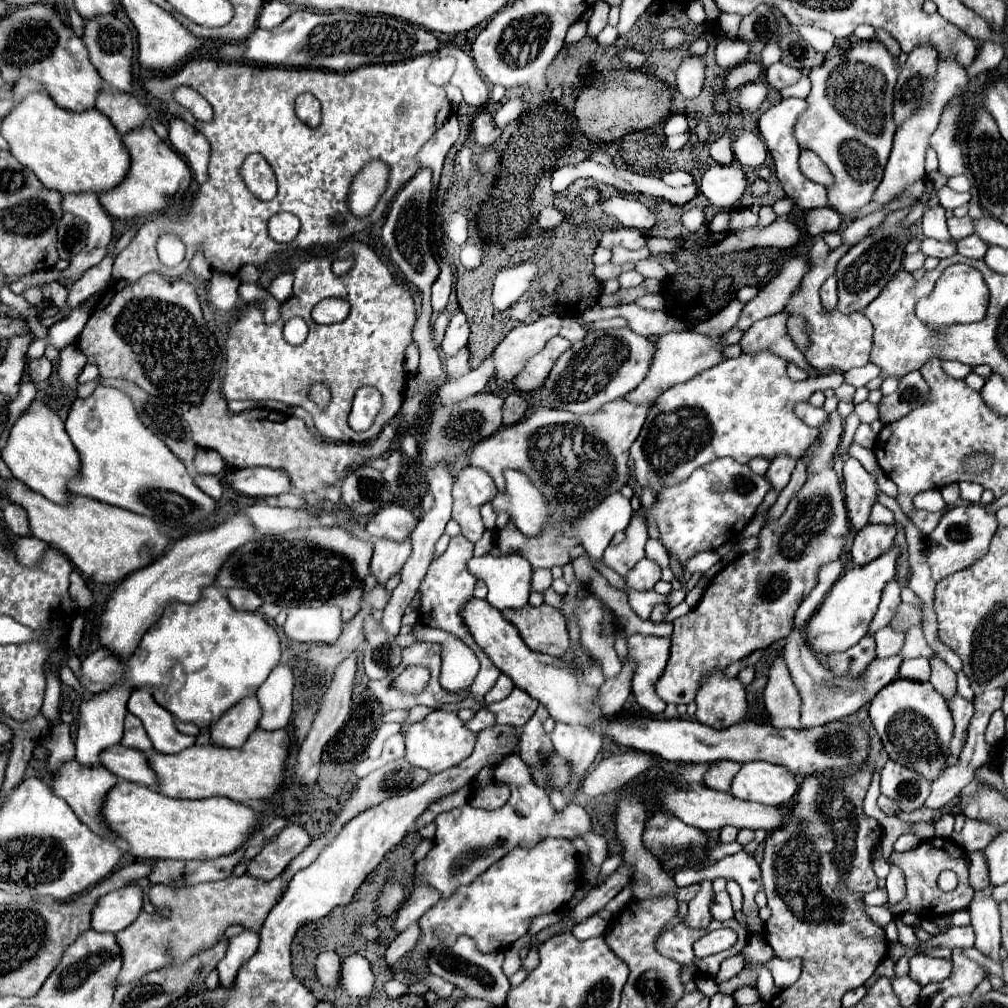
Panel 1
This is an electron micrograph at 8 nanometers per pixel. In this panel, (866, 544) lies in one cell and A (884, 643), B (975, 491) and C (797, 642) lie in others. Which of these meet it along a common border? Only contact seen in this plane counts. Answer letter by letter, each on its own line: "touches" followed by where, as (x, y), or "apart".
A: apart
B: apart
C: apart

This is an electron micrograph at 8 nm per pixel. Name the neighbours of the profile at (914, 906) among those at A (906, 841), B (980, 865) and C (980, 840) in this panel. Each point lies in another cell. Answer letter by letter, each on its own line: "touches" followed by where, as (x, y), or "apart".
A: touches (907, 850)
B: touches (968, 873)
C: touches (959, 845)

